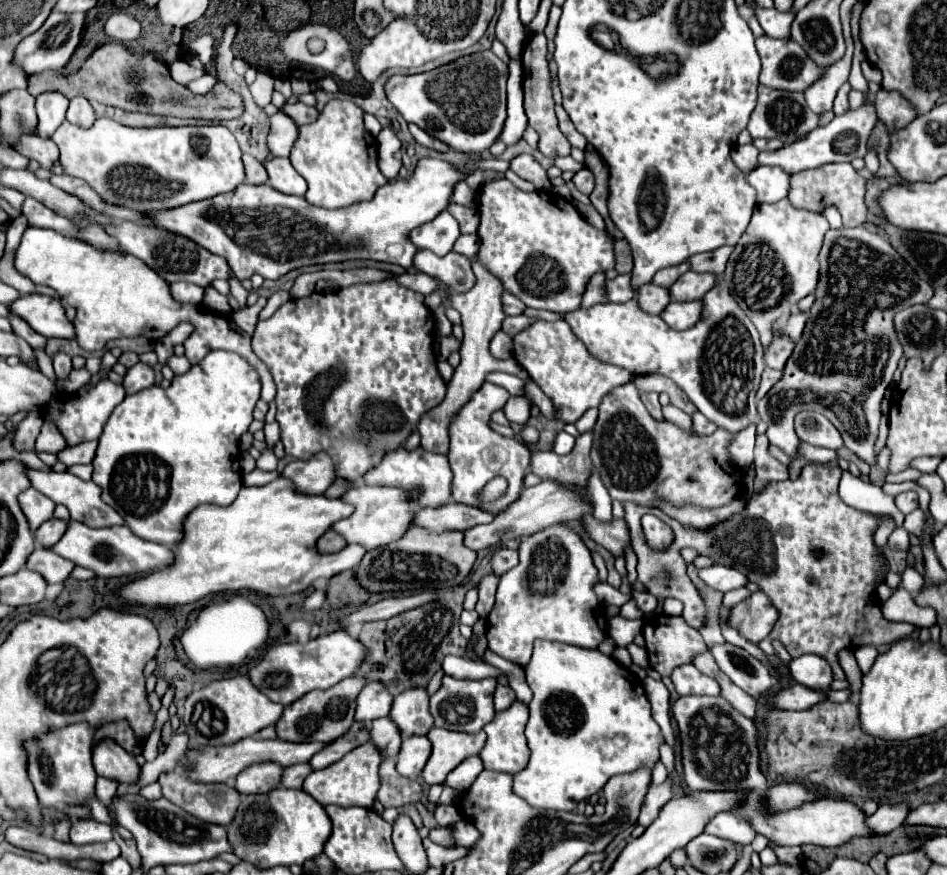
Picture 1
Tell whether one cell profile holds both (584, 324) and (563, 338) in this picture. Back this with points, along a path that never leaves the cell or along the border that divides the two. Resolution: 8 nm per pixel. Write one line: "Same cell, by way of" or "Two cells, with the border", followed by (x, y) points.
Two cells, with the border (563, 319), (570, 325), (571, 331), (584, 343), (590, 356), (597, 358), (601, 363), (625, 368), (633, 375)

